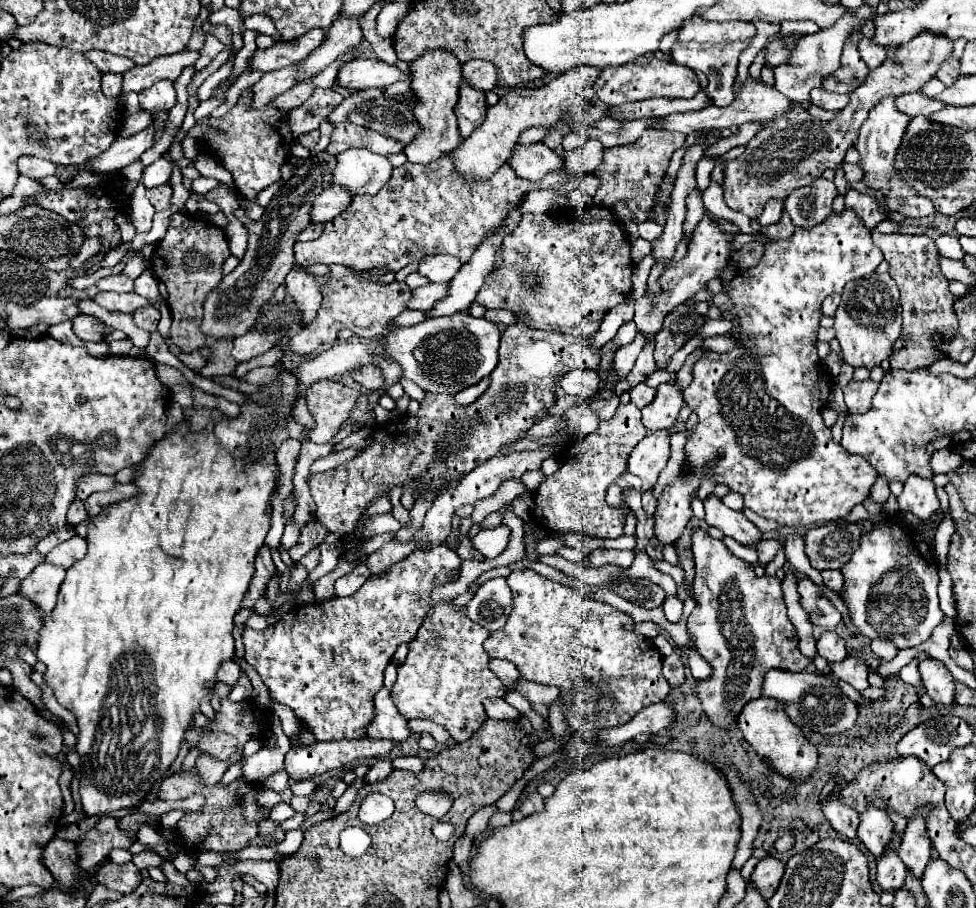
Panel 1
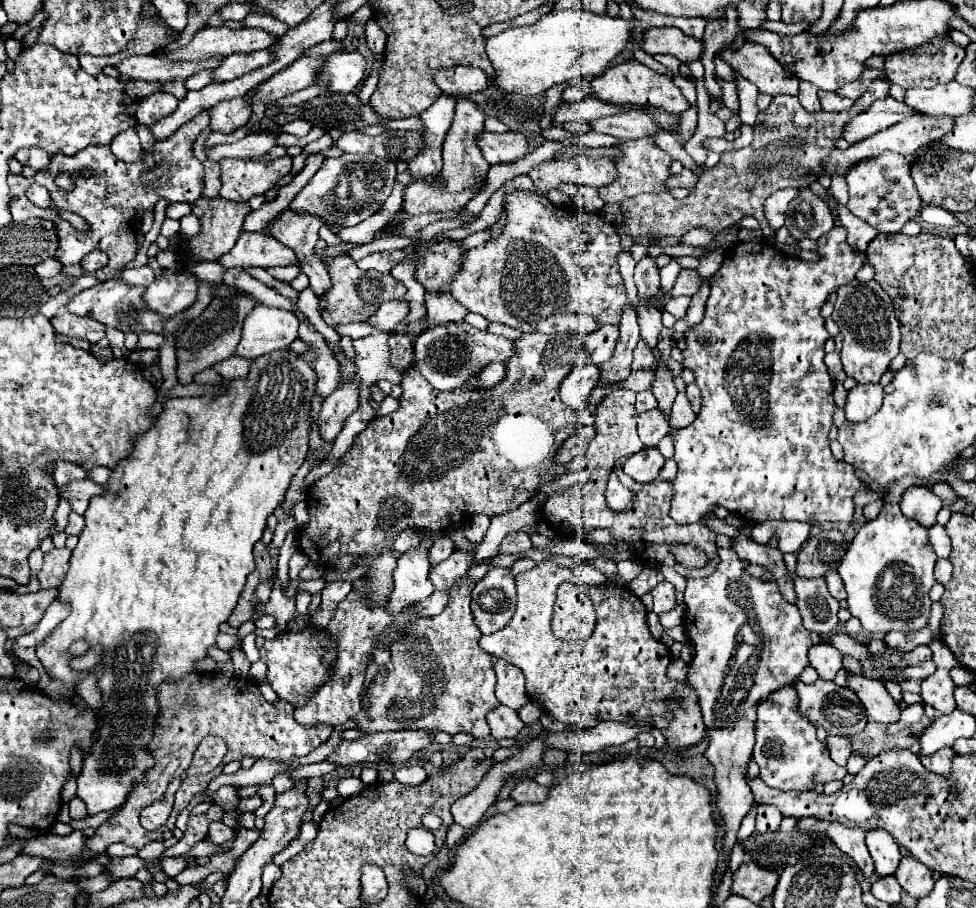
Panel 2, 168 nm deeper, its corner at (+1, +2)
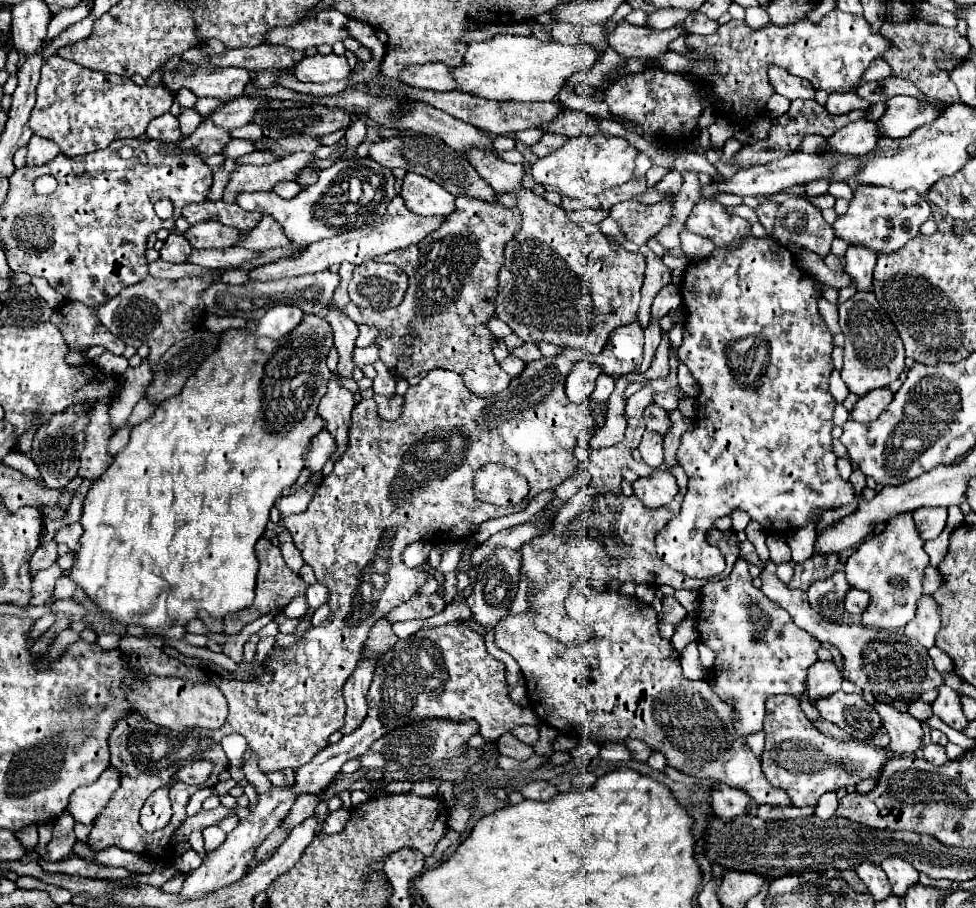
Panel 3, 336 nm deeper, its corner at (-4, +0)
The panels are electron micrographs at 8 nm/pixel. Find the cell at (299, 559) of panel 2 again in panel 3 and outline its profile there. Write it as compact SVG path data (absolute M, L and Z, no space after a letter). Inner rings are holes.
M296 596L296 598L284 608L284 616L286 616L286 618L300 618L304 612L306 612L304 596Z

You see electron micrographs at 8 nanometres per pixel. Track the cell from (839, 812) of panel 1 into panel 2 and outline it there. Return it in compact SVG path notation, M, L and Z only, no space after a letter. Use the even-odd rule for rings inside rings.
M829 822L825 826L825 834L847 854L853 858L853 862L863 870L863 874L869 878L873 874L873 860L869 856L869 850L865 846L865 832L857 828L841 826L839 822Z

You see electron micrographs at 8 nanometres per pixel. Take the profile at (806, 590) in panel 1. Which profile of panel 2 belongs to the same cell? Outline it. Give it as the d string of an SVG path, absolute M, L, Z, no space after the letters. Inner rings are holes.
M795 578L797 608L803 618L803 626L817 634L829 634L837 628L839 602L829 594L823 578Z

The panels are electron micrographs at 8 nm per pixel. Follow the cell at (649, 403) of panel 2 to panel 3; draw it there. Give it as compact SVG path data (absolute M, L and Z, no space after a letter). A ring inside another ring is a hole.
M656 404L648 406L644 410L644 420L646 420L646 428L648 430L666 436L666 428L670 428L670 418L660 406L656 406Z

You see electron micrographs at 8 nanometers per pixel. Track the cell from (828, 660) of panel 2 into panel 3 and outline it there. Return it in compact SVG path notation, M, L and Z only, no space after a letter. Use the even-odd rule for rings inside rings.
M816 662L810 666L810 680L806 682L806 692L810 696L810 702L816 704L818 700L832 696L834 692L840 690L842 684L842 674L834 666L834 662Z

